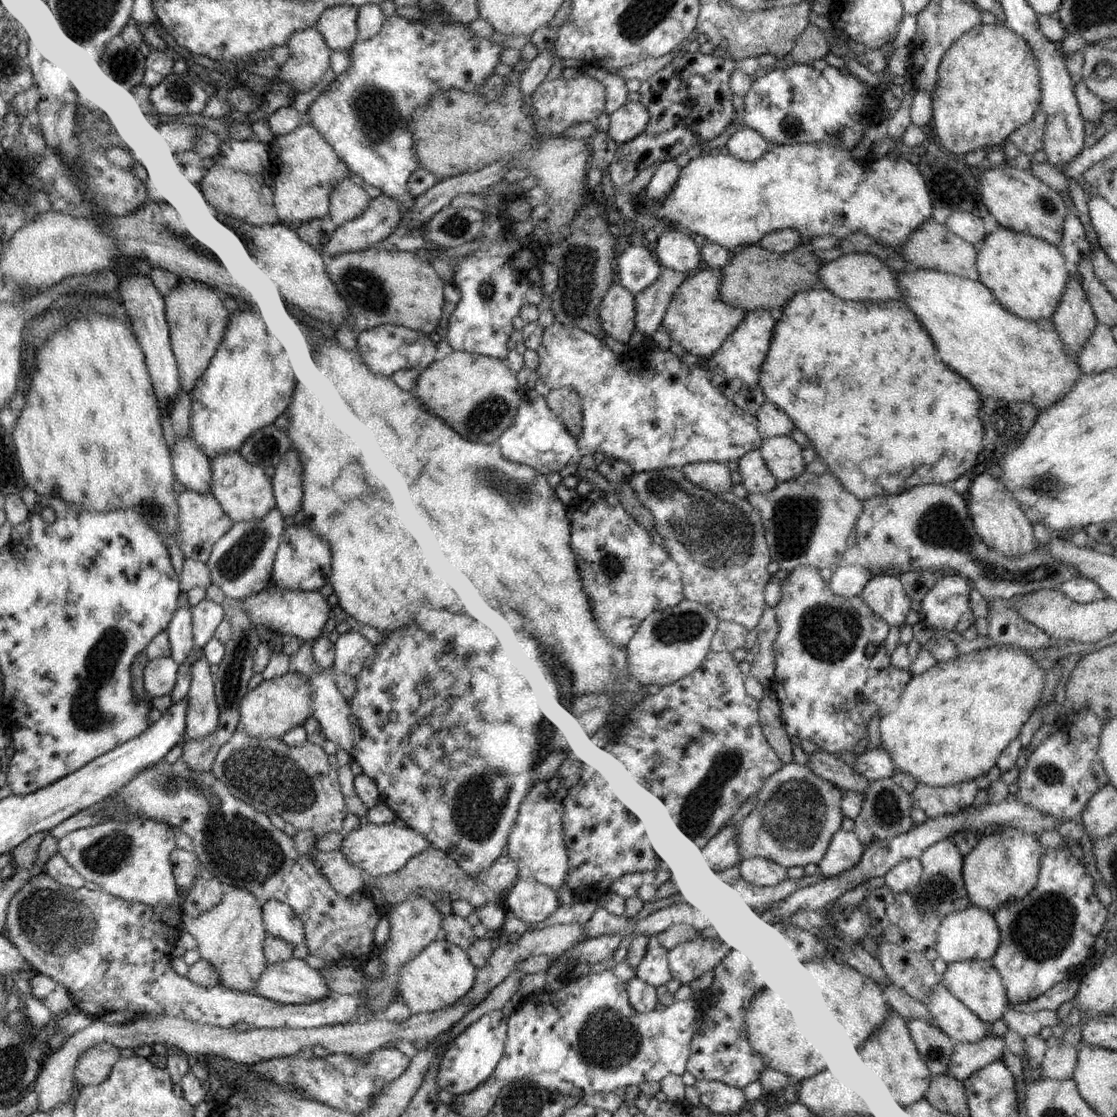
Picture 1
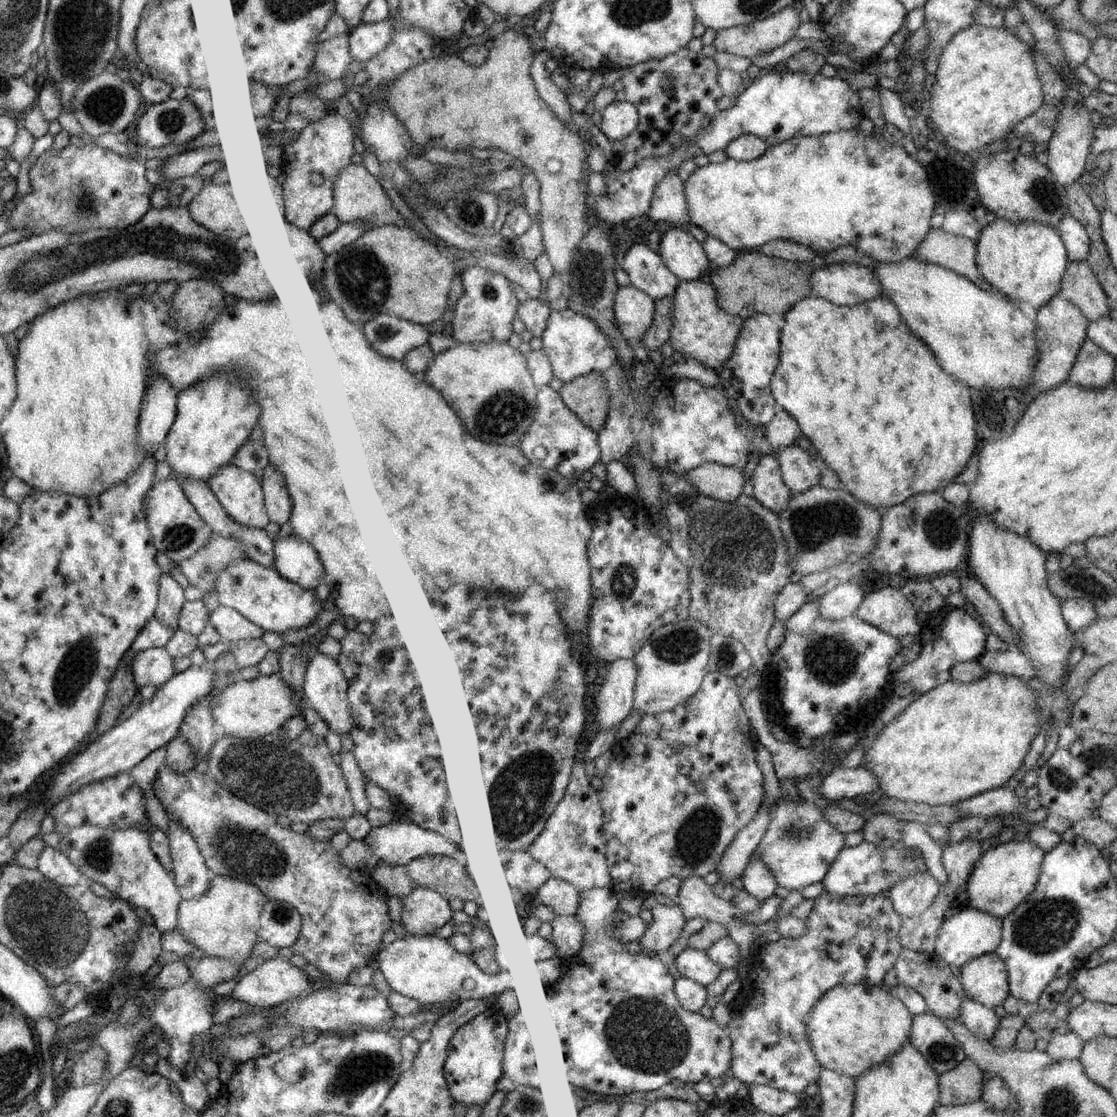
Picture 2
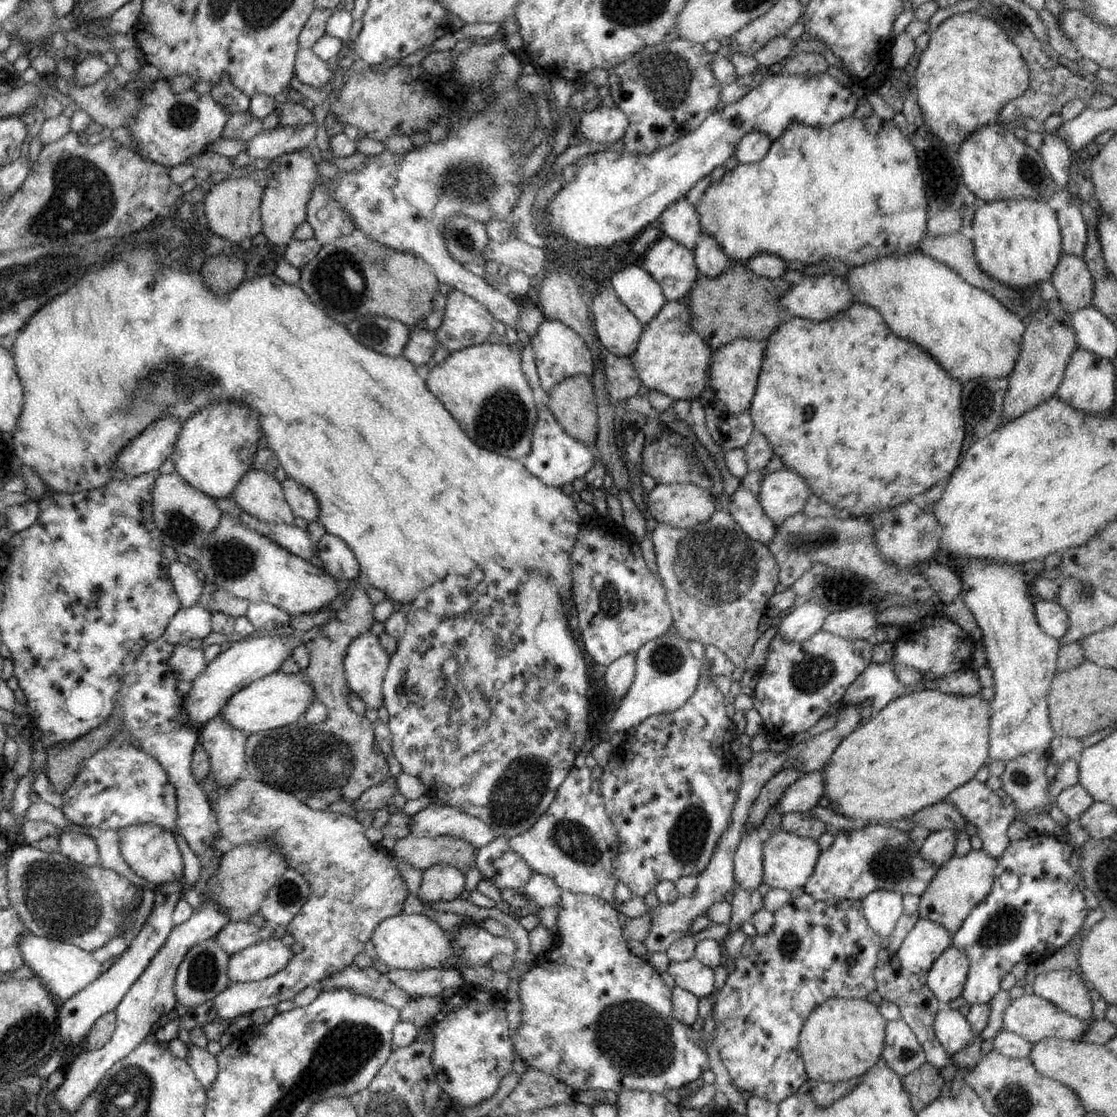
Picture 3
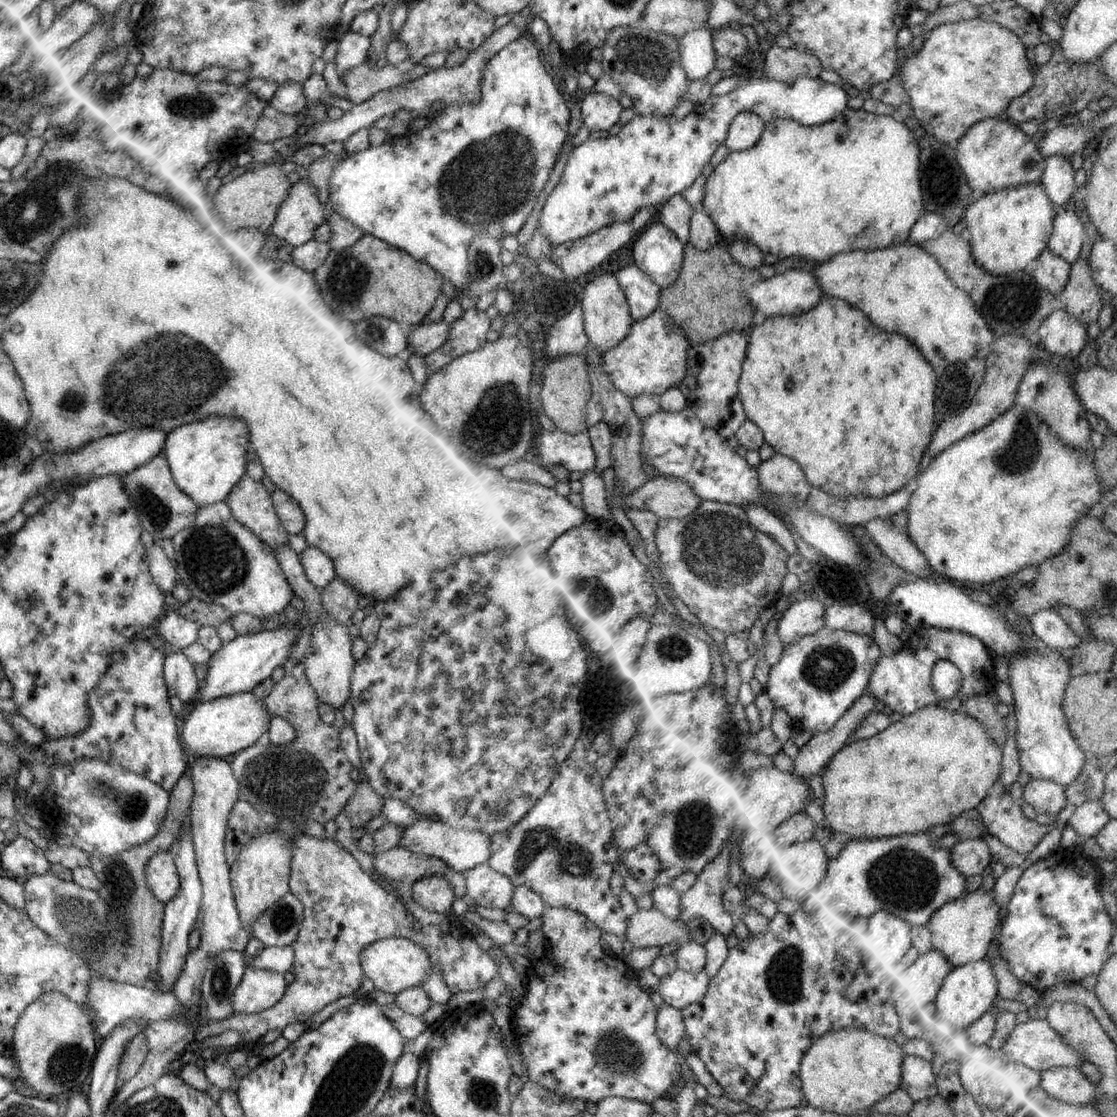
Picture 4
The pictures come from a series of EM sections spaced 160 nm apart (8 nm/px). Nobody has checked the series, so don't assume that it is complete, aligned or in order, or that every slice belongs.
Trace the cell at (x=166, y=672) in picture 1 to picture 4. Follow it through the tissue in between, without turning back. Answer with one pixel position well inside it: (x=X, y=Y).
(x=181, y=681)

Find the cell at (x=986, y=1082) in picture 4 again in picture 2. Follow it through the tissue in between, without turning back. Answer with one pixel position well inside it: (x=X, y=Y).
(x=982, y=1022)

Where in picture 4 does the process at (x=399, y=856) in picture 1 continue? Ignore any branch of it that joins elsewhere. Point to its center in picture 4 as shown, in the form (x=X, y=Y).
(x=464, y=850)

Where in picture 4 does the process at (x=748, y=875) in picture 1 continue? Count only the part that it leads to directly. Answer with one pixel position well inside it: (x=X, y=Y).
(x=771, y=797)

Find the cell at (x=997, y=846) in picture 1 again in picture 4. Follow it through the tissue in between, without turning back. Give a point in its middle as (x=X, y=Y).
(x=963, y=930)

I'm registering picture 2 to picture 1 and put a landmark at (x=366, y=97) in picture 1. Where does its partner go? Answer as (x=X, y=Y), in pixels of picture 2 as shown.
(x=375, y=78)

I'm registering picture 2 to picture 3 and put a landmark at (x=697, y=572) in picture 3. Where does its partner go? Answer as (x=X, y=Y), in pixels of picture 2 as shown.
(x=719, y=554)

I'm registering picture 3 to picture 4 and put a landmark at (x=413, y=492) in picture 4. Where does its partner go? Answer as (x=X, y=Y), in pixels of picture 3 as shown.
(x=431, y=482)

